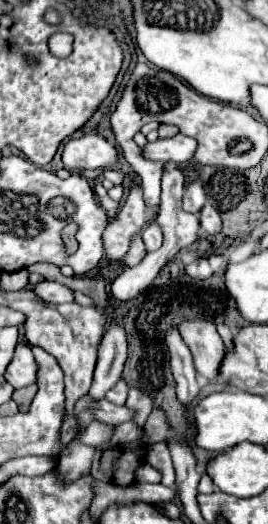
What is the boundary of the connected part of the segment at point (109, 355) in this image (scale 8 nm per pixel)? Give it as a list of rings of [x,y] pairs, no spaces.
[[[111,326],[99,344],[99,360],[95,366],[93,384],[89,396],[93,400],[105,398],[107,390],[111,390],[121,378],[123,364],[127,360],[127,338],[123,326]]]

